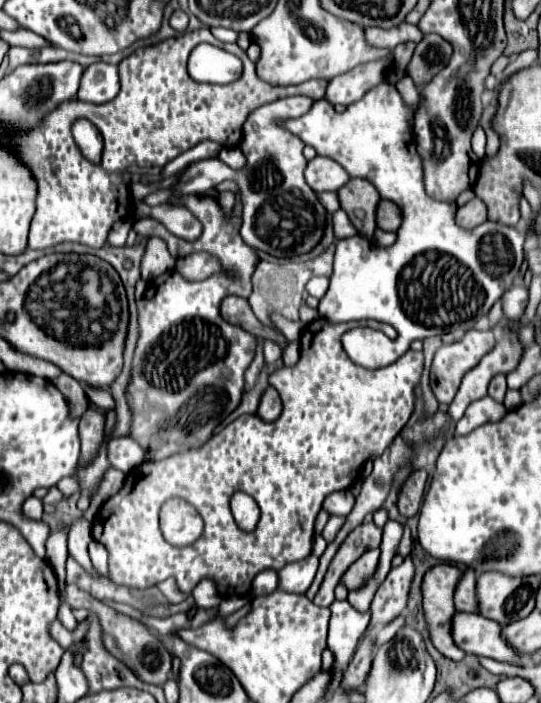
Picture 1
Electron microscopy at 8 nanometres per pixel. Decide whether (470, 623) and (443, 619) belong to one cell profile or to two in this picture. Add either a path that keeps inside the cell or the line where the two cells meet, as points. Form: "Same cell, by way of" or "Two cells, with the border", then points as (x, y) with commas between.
Two cells, with the border (456, 611), (456, 616), (453, 618), (453, 640), (457, 643), (457, 646), (459, 646), (459, 648), (462, 648), (466, 653)

